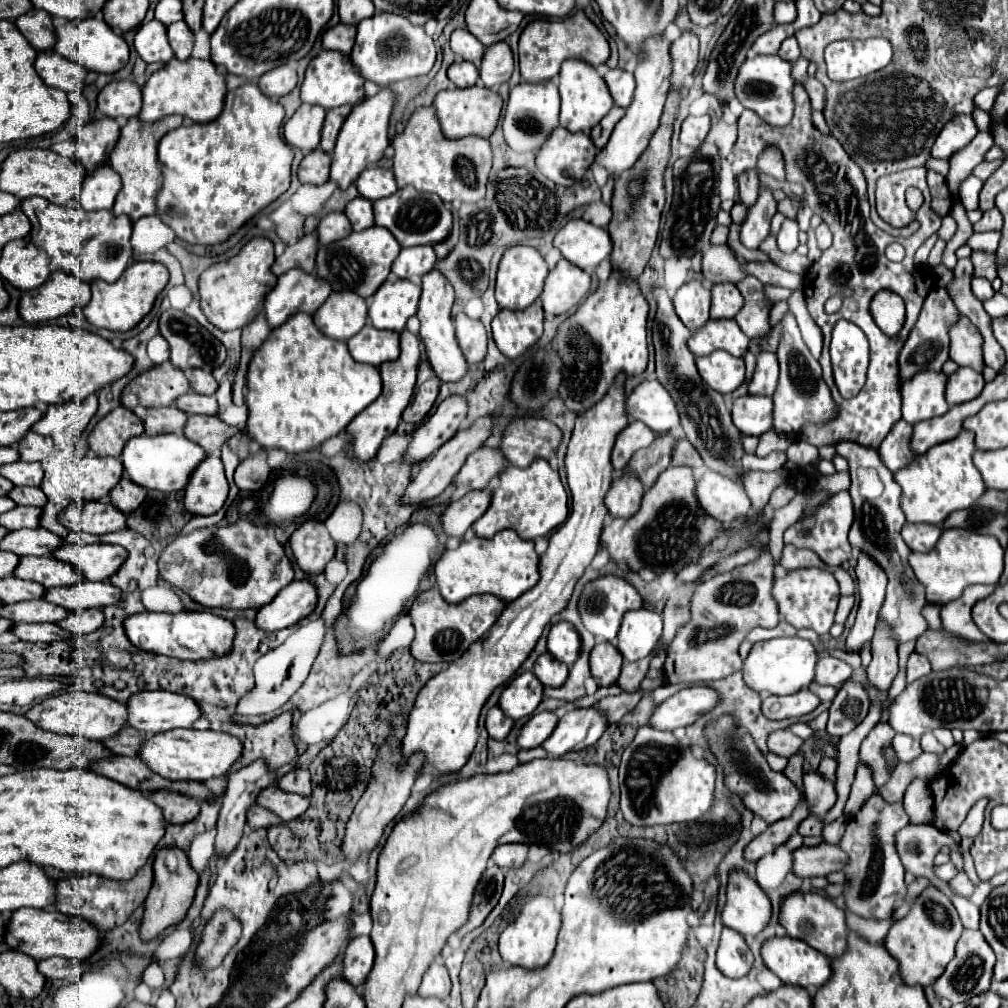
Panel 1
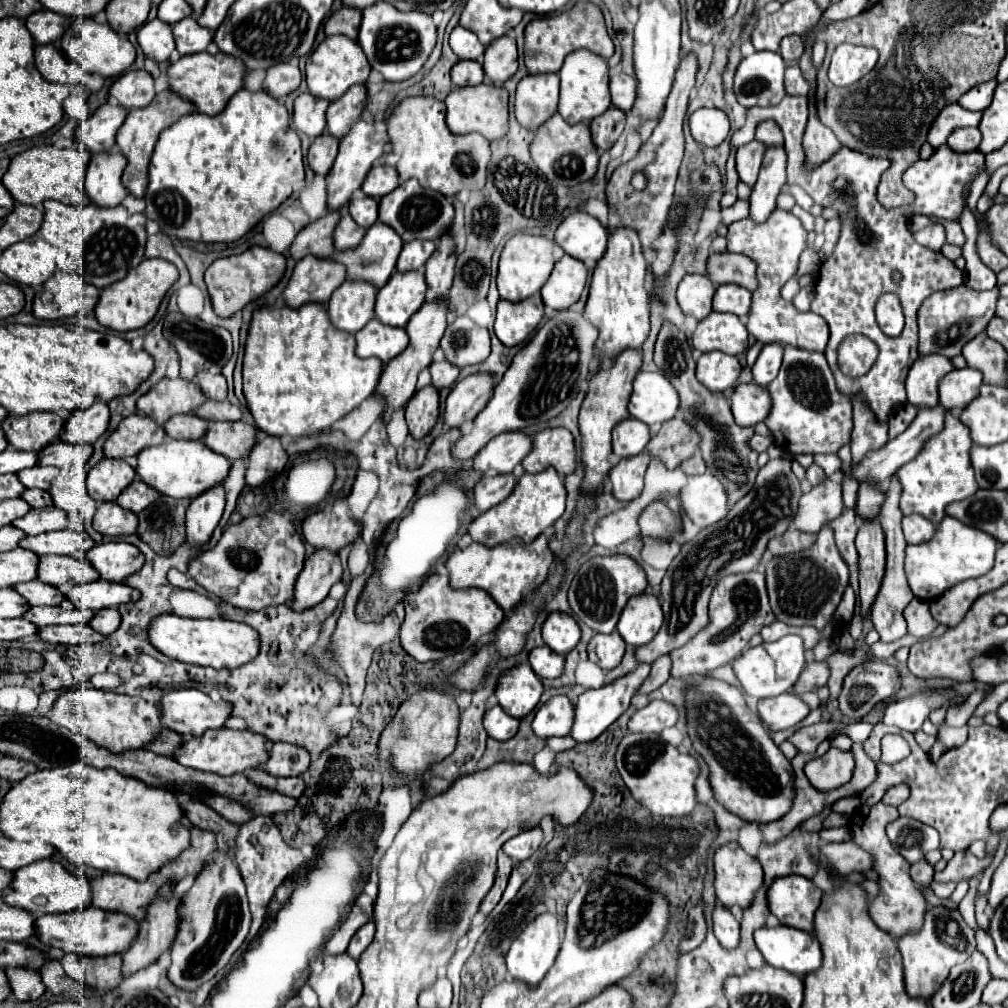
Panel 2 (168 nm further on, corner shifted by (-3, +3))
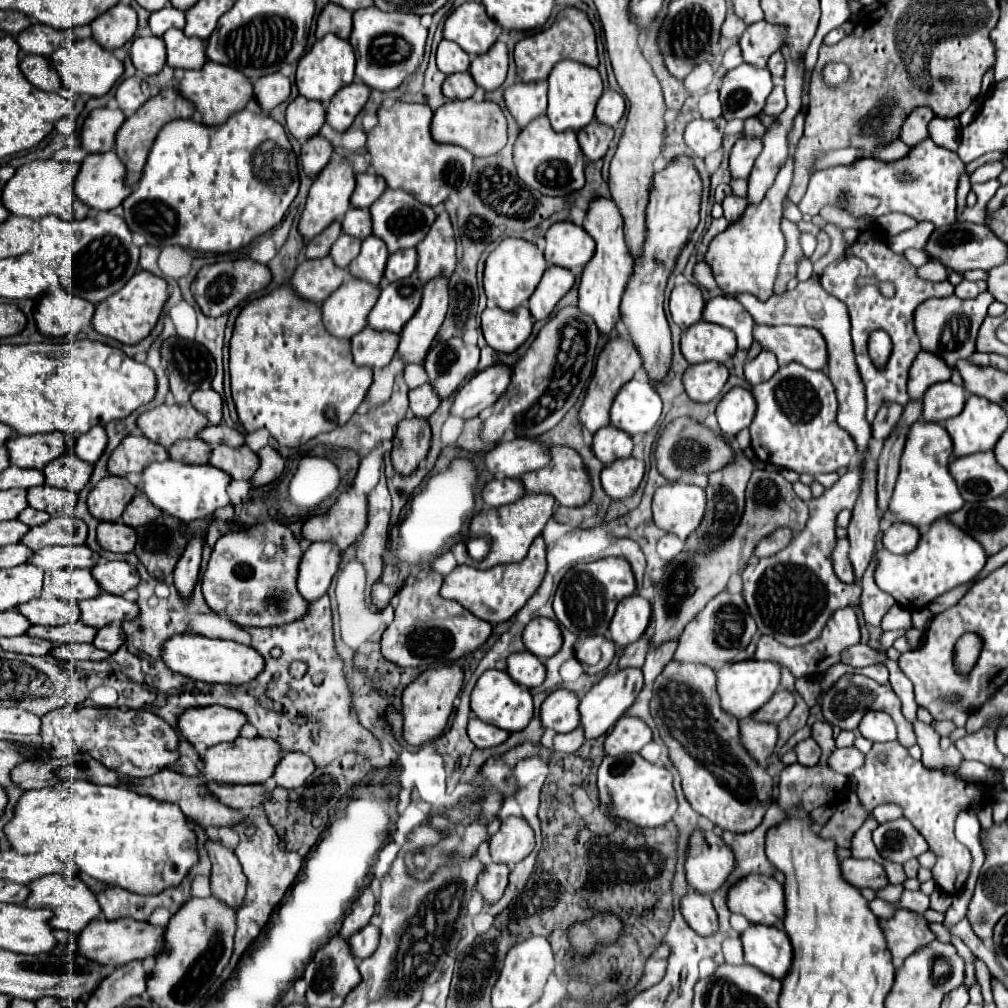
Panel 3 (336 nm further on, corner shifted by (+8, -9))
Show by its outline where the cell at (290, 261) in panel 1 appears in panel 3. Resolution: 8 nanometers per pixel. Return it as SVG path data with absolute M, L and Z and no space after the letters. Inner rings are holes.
M334 222L322 234L318 234L316 238L310 238L306 242L306 258L314 260L314 258L328 256L328 250L334 244L334 238L338 238L340 234L342 234L342 228L340 228L338 222Z

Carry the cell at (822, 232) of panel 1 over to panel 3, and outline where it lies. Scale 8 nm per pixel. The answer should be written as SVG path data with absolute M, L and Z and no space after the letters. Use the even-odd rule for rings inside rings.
M820 232L818 234L818 246L816 246L816 252L812 254L812 262L816 262L818 258L822 258L826 252L830 250L830 238L828 238L828 234L826 232Z

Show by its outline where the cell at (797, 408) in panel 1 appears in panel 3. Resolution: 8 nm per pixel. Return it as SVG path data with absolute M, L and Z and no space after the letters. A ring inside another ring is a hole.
M796 362L780 366L776 374L752 388L758 410L750 424L752 450L762 462L794 470L798 474L836 472L850 464L856 452L854 440L836 424L836 394L824 372L808 370Z

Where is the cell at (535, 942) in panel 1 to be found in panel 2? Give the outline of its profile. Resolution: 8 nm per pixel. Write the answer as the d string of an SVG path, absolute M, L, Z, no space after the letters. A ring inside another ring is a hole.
M541 914L537 916L531 924L525 926L525 930L513 940L511 950L507 954L507 972L511 978L525 982L527 986L537 986L547 970L553 966L561 946L561 930L559 930L559 920L553 914Z

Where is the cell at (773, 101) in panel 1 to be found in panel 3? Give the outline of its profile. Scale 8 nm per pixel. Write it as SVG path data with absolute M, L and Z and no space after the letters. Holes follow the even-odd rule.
M740 64L730 70L720 86L722 116L726 120L746 120L764 110L766 98L772 92L772 78L768 68Z

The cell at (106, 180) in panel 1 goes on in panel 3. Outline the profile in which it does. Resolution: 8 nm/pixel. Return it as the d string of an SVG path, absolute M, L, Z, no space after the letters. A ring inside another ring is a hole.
M114 152L88 154L76 178L76 196L92 210L112 210L132 192L124 186L126 168Z

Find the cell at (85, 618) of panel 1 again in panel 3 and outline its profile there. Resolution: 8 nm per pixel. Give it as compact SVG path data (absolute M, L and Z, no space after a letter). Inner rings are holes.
M108 624L104 628L98 628L92 644L112 654L114 650L118 650L118 646L122 646L122 642L124 642L124 634L122 634L120 624Z

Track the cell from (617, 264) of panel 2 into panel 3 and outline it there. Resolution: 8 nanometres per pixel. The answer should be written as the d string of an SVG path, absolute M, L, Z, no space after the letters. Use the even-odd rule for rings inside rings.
M598 198L590 204L590 210L584 220L584 230L594 238L596 254L592 256L592 260L588 262L588 266L584 268L582 278L580 278L578 308L580 308L580 312L588 314L594 320L600 334L612 336L616 322L620 320L620 300L622 300L626 282L632 274L634 258L632 258L626 238L624 238L622 216L618 214L618 208L614 206L612 200Z

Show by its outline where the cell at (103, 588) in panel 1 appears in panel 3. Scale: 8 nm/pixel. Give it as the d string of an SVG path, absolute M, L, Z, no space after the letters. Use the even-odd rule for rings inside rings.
M98 594L96 598L80 602L80 620L86 626L102 628L110 622L126 622L138 614L138 604L128 602L122 596L114 594Z

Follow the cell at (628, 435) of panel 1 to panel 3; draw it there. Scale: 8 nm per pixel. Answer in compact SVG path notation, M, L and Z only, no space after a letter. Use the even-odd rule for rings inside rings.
M606 426L594 434L592 450L594 450L594 456L608 466L632 454L632 438L614 426Z

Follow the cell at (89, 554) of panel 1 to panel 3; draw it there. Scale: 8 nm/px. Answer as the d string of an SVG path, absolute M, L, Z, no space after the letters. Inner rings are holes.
M98 562L94 568L90 568L92 576L100 584L100 588L108 594L124 594L130 588L136 588L140 582L138 570L130 566L128 562Z

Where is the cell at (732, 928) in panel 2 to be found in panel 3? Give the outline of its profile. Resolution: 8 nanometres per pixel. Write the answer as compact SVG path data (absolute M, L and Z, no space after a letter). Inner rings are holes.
M690 890L680 900L680 910L682 910L682 916L688 922L688 926L694 932L698 932L700 936L708 938L708 936L716 934L716 930L718 930L718 914L716 914L716 910L714 910L708 896L694 894L694 890Z

